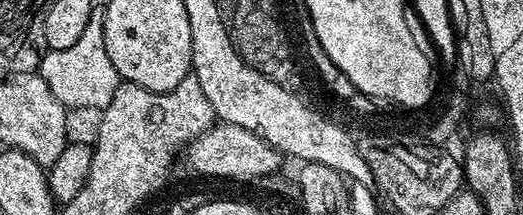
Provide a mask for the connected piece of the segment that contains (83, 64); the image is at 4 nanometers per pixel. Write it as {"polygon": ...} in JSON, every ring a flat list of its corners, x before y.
{"polygon":[[90,27,71,48,46,50,37,68,49,89,67,109,97,109,103,111,114,104,117,89,121,84,115,65,107,55,103,31]]}

